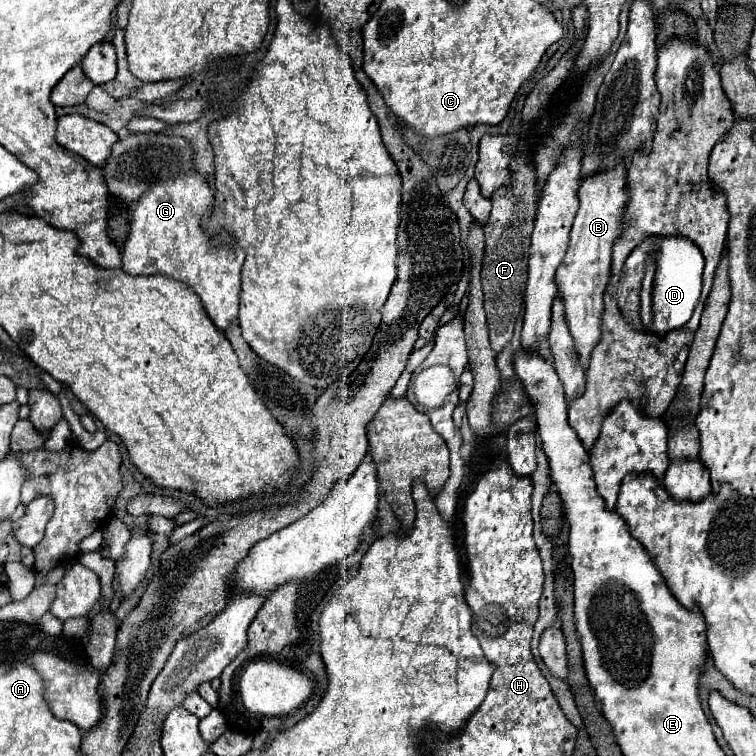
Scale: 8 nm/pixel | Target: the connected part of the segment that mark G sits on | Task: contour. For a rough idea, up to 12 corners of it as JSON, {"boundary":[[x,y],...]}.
{"boundary":[[197,171],[133,209],[121,269],[189,285],[213,325],[237,321],[245,252],[211,237]]}

